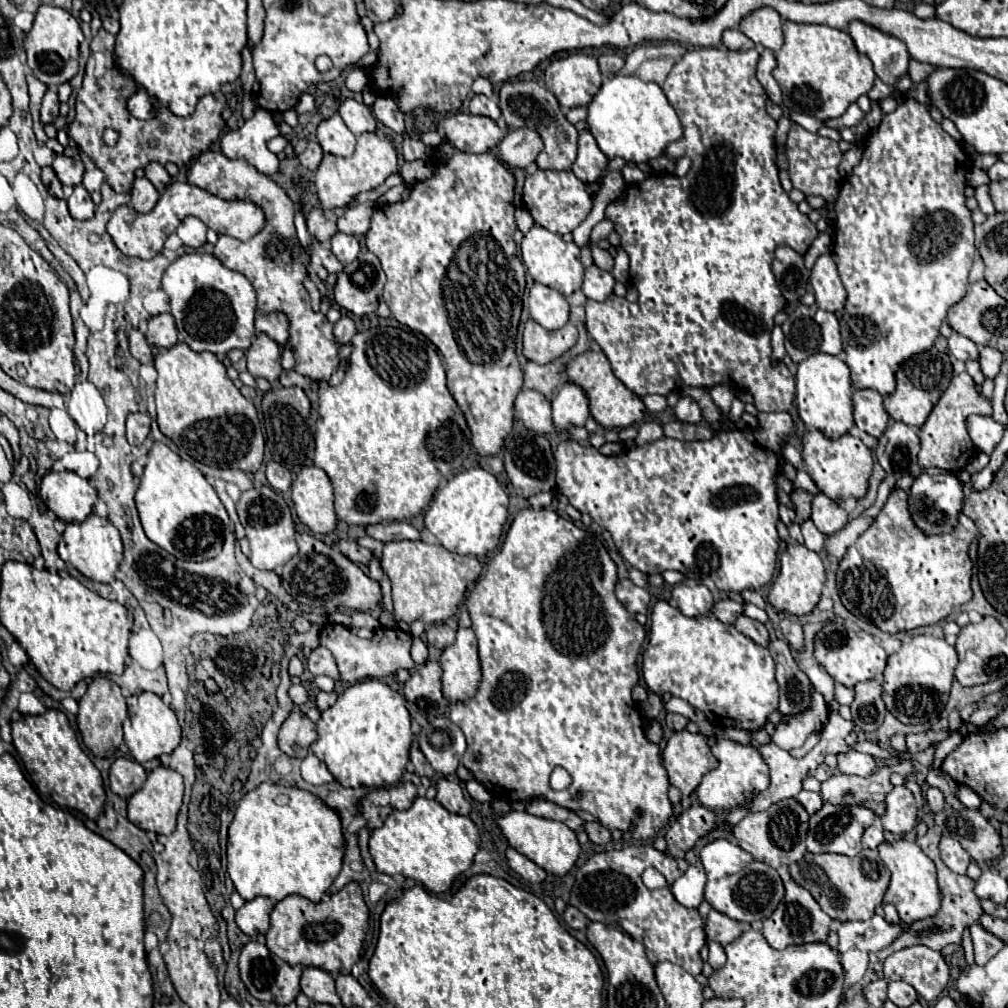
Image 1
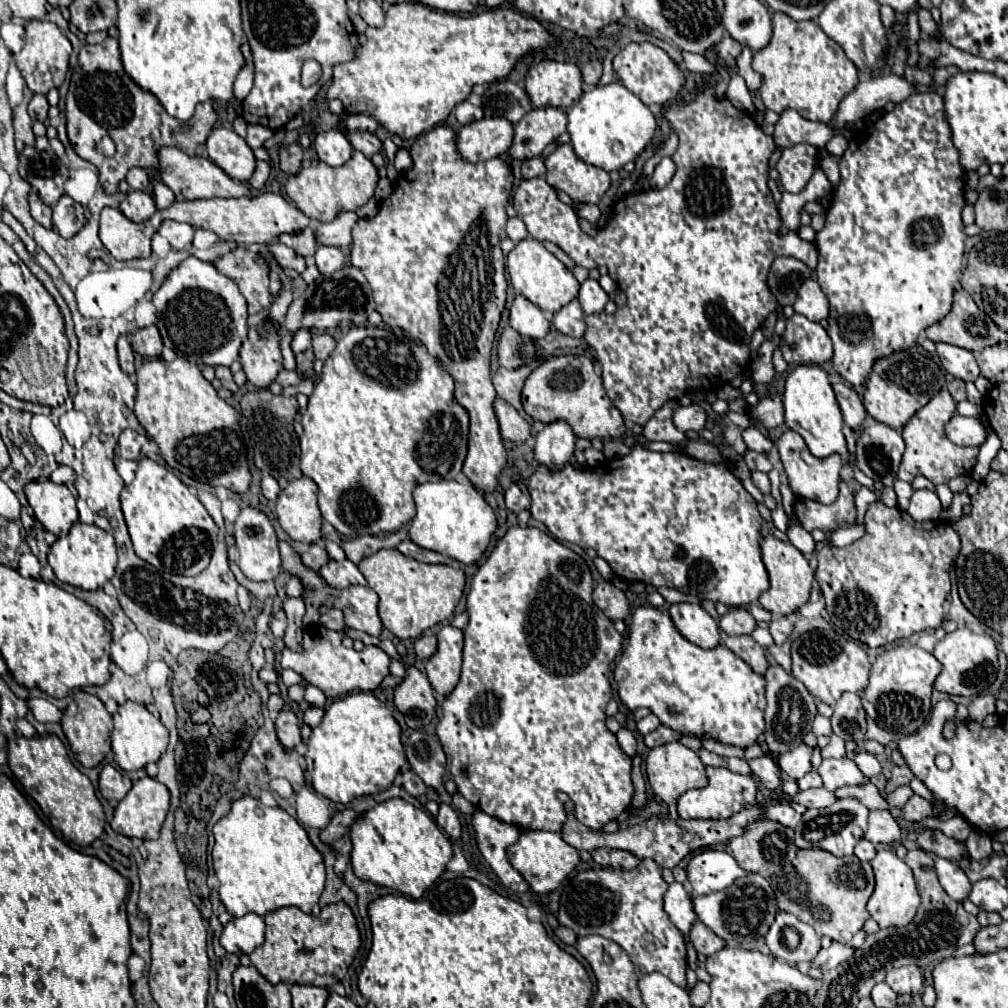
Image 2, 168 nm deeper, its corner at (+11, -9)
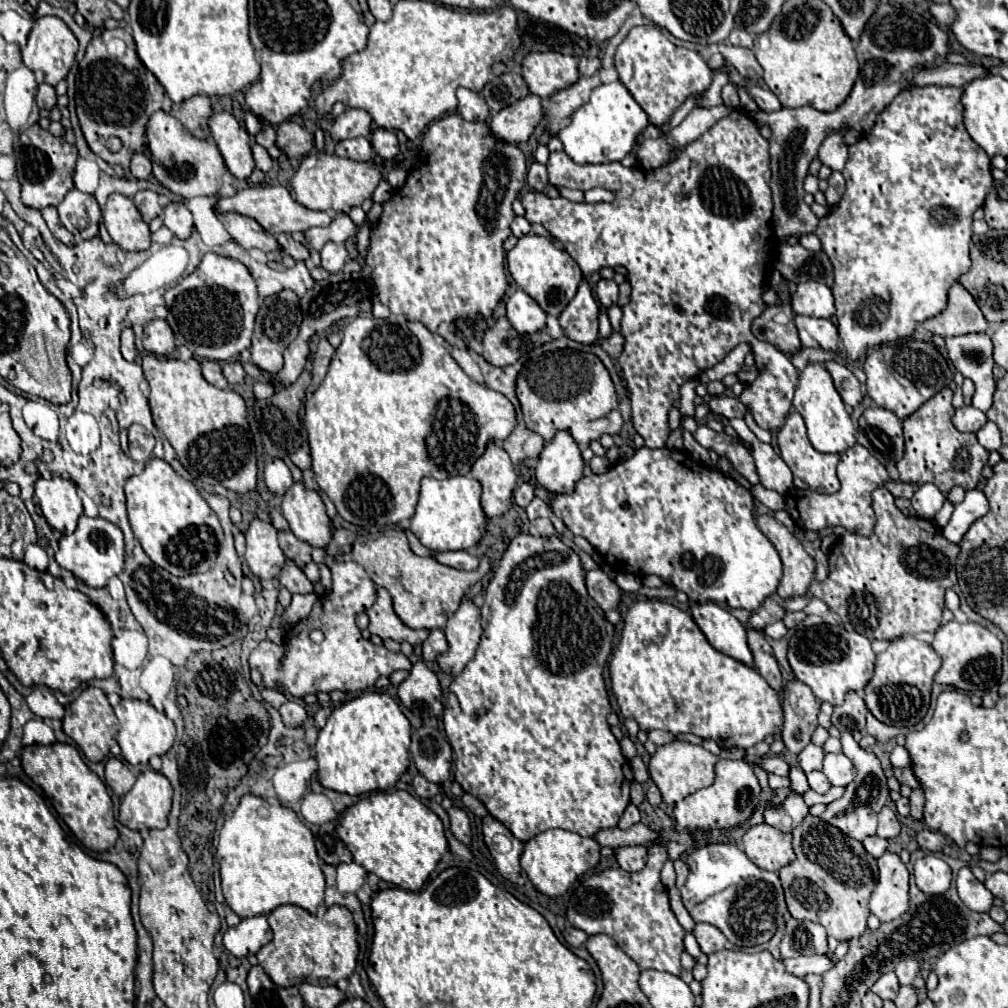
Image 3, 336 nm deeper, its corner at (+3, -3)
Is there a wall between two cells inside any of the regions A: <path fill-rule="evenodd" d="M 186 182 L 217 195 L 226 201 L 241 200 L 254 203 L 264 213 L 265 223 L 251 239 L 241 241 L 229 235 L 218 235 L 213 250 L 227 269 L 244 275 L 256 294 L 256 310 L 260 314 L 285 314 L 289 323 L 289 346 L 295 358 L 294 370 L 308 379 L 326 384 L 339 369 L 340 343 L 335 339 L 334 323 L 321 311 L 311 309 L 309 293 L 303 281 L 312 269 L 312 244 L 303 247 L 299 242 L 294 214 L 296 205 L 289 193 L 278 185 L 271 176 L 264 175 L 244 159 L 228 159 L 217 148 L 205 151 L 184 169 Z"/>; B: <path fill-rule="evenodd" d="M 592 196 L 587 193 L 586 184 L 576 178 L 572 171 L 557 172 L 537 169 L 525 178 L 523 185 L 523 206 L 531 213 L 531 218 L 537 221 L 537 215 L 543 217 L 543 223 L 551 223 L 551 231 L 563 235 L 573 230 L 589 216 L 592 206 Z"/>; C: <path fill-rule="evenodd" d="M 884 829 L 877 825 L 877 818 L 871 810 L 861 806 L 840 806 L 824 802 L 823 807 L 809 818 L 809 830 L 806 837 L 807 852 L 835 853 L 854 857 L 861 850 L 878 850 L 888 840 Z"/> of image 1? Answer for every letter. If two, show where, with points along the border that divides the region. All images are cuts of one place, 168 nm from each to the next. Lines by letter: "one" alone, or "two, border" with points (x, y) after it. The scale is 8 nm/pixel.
A: one
B: one
C: two, border (876, 823), (872, 823), (862, 833), (860, 838), (862, 849)

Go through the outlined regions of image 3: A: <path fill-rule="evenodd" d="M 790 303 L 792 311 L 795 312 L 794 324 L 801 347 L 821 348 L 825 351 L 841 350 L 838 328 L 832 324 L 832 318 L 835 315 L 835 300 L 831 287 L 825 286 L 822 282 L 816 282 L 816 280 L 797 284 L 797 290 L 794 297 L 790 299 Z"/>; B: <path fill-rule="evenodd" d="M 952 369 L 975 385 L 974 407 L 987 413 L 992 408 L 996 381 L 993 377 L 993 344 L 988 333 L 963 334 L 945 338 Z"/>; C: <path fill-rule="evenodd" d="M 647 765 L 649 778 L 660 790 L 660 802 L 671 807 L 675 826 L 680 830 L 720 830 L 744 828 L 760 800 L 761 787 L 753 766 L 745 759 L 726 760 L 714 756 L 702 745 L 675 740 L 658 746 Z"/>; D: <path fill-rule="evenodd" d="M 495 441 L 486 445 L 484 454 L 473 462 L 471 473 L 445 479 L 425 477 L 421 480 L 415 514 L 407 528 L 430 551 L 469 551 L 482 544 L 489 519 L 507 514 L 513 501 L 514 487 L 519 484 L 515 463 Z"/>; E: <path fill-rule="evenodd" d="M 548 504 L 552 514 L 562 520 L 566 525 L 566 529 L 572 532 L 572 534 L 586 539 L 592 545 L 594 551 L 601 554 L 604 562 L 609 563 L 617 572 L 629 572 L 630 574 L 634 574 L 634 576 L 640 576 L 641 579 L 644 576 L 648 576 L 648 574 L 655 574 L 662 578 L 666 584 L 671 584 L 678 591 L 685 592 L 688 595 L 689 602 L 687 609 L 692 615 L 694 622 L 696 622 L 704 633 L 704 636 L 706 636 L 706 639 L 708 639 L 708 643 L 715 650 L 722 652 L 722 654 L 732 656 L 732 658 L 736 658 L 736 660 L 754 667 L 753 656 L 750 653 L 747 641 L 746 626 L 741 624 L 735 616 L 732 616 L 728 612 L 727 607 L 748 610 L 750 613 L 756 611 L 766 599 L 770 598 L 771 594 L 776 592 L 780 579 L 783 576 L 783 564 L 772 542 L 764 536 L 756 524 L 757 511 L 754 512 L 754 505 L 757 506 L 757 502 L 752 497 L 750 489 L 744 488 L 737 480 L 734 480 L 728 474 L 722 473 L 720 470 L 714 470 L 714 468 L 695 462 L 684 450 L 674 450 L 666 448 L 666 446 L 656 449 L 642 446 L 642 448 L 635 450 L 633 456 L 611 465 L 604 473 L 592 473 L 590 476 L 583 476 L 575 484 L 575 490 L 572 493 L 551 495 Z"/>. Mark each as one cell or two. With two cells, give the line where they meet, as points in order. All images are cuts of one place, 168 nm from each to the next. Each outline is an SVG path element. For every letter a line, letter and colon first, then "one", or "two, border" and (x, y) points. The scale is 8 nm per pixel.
A: two, border (795, 314), (800, 313), (831, 319)
B: one
C: two, border (719, 757), (714, 766), (713, 782), (688, 793), (670, 806)
D: two, border (469, 474), (481, 486), (480, 503), (488, 519)
E: two, border (689, 604), (691, 602), (713, 601), (727, 606)

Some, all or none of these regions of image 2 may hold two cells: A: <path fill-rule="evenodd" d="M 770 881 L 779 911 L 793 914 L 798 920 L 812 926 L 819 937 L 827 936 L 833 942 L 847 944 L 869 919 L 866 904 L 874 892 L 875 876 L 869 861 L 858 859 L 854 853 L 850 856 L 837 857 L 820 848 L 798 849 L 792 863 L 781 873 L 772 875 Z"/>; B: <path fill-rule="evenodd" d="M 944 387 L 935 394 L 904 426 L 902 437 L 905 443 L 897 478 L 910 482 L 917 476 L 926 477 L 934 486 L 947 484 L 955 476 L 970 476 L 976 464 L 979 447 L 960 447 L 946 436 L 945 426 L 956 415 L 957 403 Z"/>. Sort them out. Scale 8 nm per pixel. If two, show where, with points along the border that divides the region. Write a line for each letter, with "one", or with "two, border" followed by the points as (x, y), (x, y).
A: one
B: one

